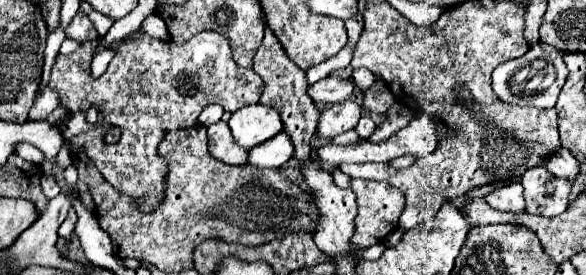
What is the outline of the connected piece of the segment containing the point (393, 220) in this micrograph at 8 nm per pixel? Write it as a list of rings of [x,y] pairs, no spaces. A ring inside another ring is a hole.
[[[351,179],[351,191],[357,197],[357,219],[355,219],[353,239],[349,243],[353,243],[353,253],[357,253],[359,249],[381,243],[391,231],[397,229],[397,219],[405,207],[405,197],[393,185],[369,179]]]

